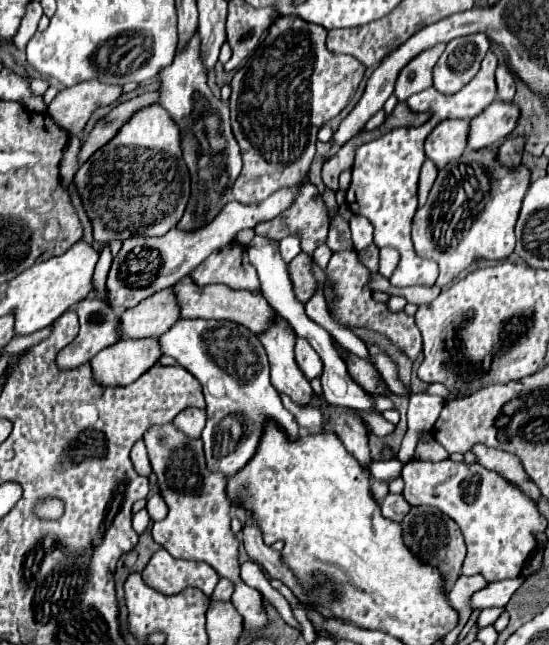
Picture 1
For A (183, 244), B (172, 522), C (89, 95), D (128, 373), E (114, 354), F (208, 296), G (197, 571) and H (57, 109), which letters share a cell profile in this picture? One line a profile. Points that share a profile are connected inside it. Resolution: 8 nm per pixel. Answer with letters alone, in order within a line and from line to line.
A
B
C H
D E
F
G

